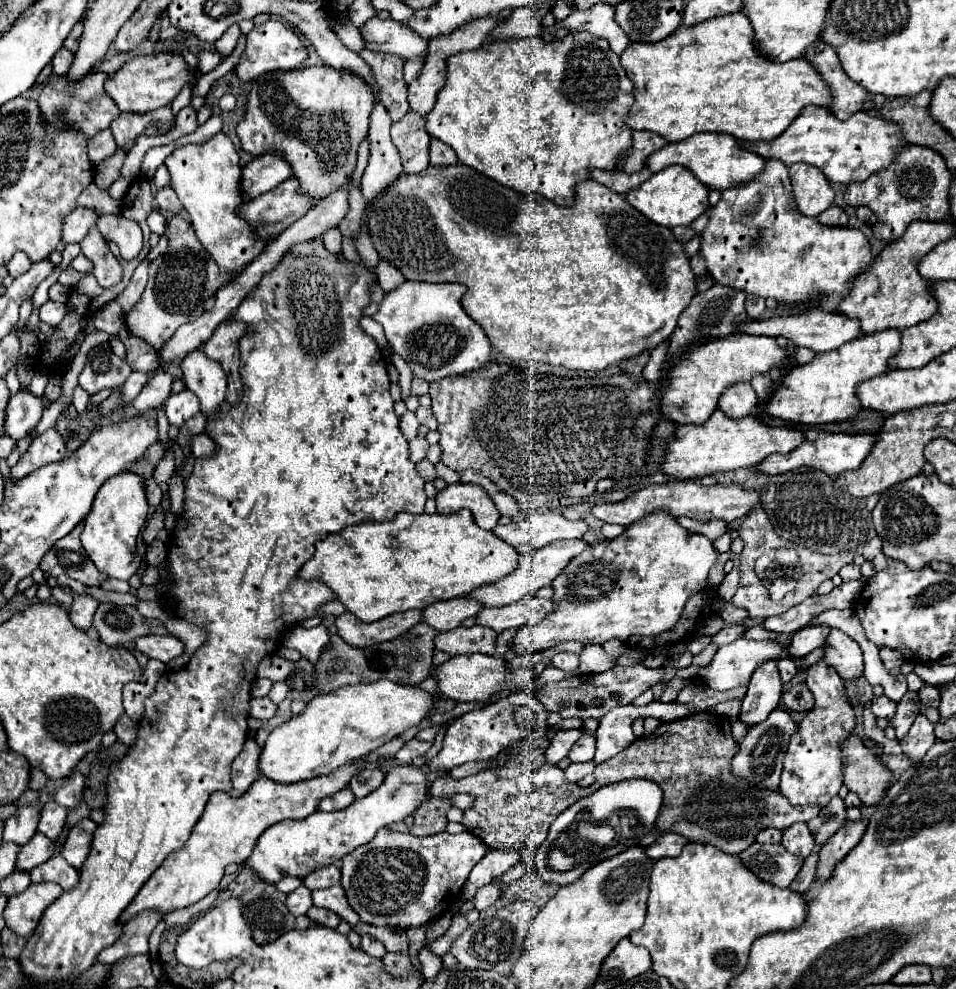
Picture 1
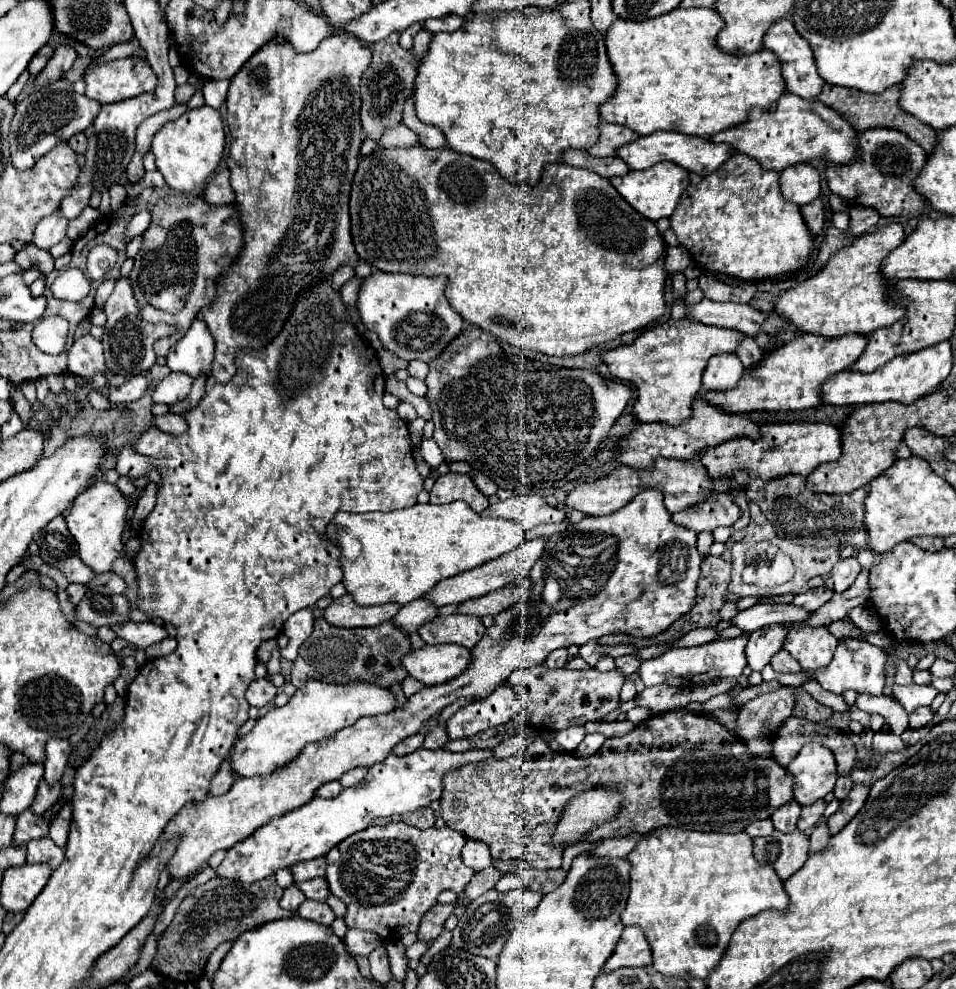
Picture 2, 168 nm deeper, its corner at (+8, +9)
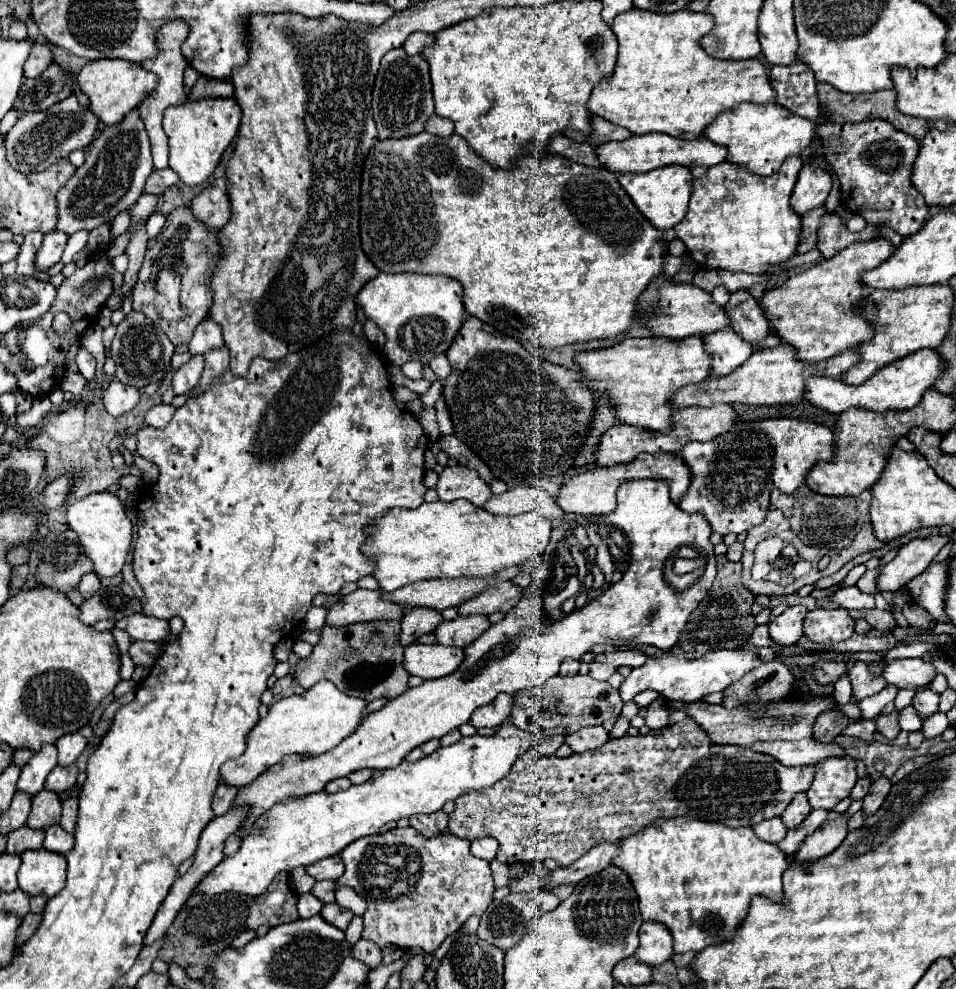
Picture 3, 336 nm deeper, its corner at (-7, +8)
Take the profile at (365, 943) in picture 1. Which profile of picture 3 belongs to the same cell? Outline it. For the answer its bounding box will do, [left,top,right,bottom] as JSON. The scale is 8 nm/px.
[352,938,382,968]

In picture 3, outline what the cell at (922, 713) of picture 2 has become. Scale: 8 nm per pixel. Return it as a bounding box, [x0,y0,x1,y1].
[914,690,940,722]

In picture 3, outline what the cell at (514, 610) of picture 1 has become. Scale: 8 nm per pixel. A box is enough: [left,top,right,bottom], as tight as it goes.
[458,582,524,616]

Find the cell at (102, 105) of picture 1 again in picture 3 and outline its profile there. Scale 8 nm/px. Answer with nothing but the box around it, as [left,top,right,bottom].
[6,92,100,174]

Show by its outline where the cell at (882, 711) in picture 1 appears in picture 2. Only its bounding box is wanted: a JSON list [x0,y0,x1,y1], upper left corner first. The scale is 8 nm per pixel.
[761,639,887,695]

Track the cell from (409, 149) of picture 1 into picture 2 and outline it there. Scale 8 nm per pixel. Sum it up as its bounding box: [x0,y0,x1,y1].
[381,123,417,147]

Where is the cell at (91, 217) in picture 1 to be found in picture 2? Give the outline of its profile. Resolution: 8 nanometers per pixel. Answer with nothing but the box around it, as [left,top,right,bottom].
[33,213,67,249]

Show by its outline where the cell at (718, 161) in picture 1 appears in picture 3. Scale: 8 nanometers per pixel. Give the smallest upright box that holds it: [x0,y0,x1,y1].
[598,134,726,172]

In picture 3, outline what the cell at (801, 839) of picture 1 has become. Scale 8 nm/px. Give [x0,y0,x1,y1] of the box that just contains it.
[780,794,812,828]

